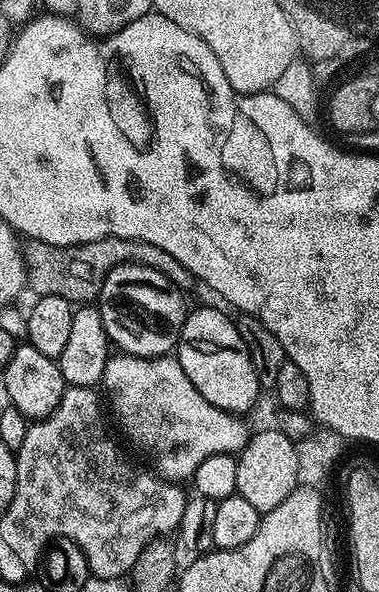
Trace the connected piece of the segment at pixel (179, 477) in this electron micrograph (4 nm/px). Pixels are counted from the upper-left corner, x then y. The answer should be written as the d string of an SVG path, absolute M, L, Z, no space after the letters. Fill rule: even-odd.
M122 351L116 352L114 355L108 357L107 359L107 366L105 367L105 371L103 372L103 380L101 382L101 389L102 392L105 394L107 392L107 397L109 400L111 400L111 409L113 412L115 412L115 417L117 420L119 420L119 425L121 428L123 428L123 433L125 436L128 437L129 440L132 441L133 444L136 445L137 448L140 449L141 452L144 453L145 456L148 457L149 460L152 461L155 466L153 466L154 472L158 474L158 476L162 477L165 481L170 481L172 483L183 483L183 480L194 478L195 472L197 471L197 467L201 467L201 463L205 463L205 459L209 459L209 455L221 455L222 453L230 453L232 455L238 454L240 449L244 449L247 445L247 439L249 436L249 428L247 429L247 425L242 416L236 415L234 413L226 413L225 410L223 410L221 407L213 407L213 403L209 403L209 399L205 399L205 395L201 395L201 391L197 391L197 387L193 387L193 383L189 383L189 375L185 375L185 371L181 367L181 363L171 355L164 355L162 357L132 357L130 353L125 353Z

